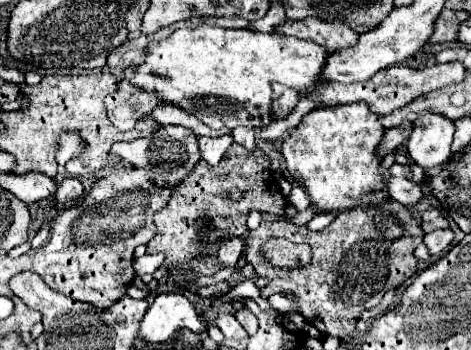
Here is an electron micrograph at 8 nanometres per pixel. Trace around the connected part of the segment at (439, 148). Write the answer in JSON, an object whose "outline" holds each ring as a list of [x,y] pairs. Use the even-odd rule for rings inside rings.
{"outline":[[[422,115],[412,125],[408,137],[408,157],[422,169],[440,167],[450,159],[454,123],[442,115]]]}

